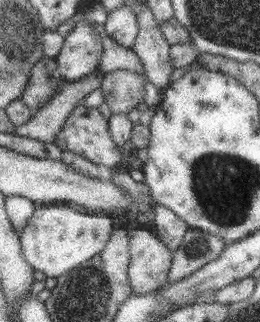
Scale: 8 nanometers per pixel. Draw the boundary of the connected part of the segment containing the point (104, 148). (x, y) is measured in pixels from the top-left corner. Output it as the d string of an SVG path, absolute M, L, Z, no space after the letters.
M77 105L65 119L63 128L59 130L54 143L61 150L67 150L73 154L83 156L88 162L95 165L103 165L111 169L119 166L121 162L120 148L115 146L108 131L108 119L106 119L96 108Z

